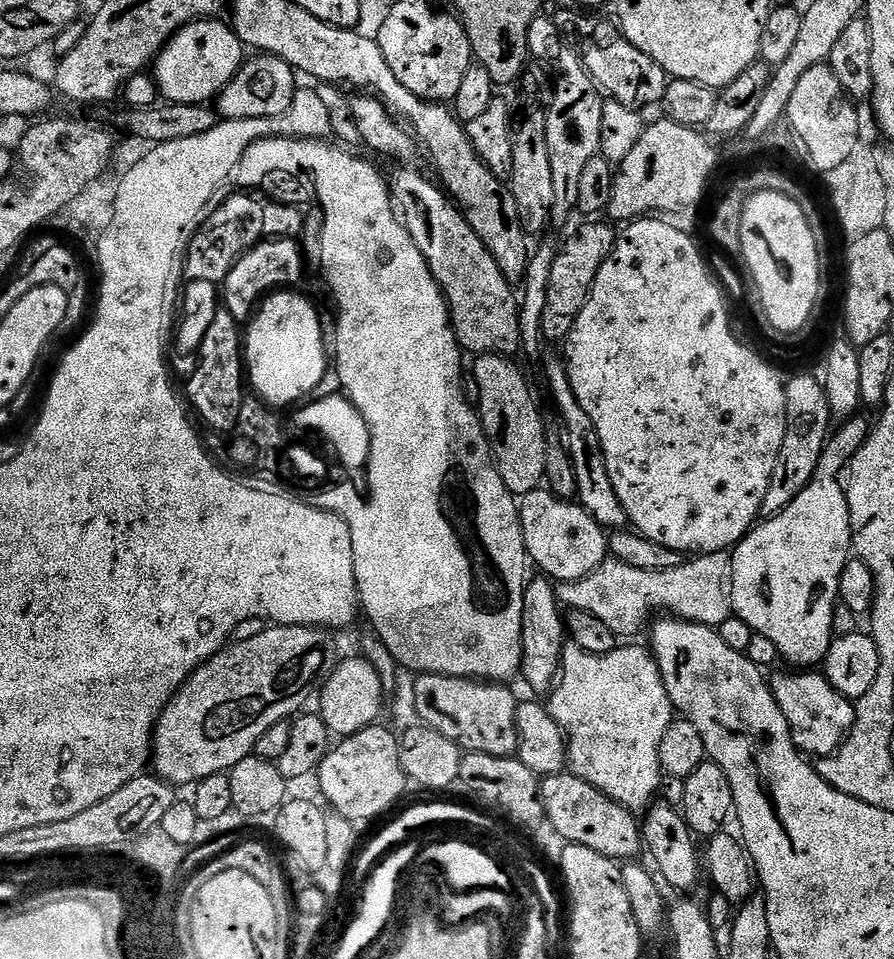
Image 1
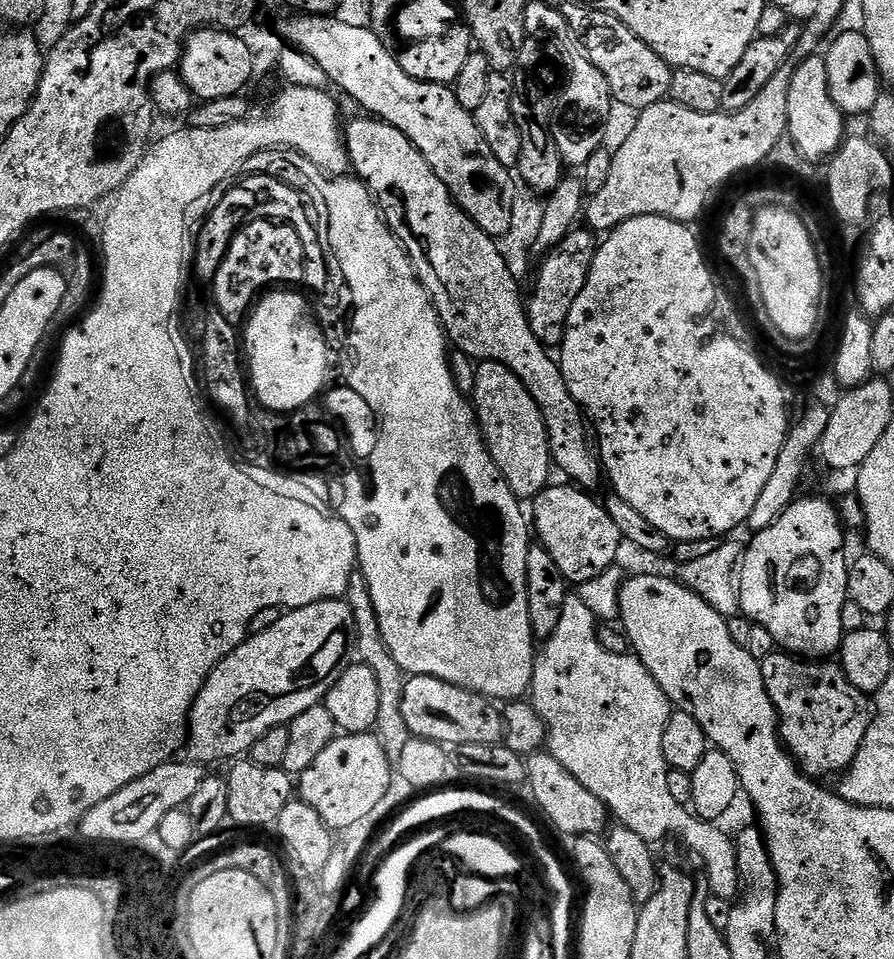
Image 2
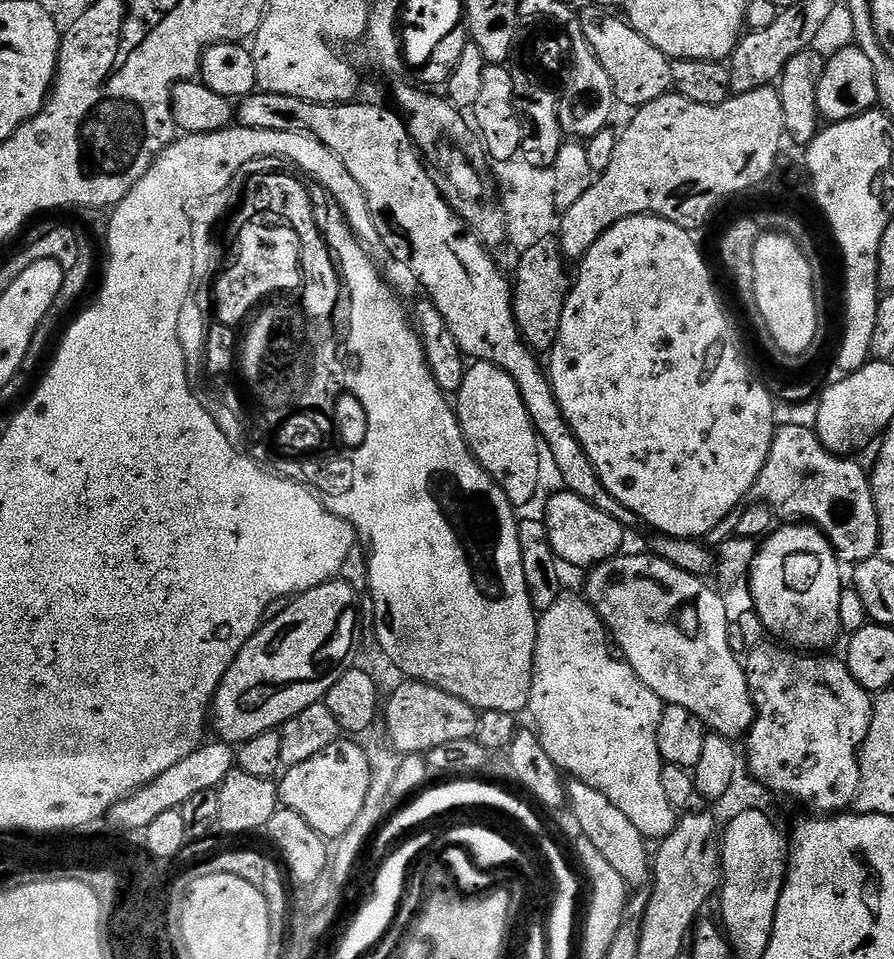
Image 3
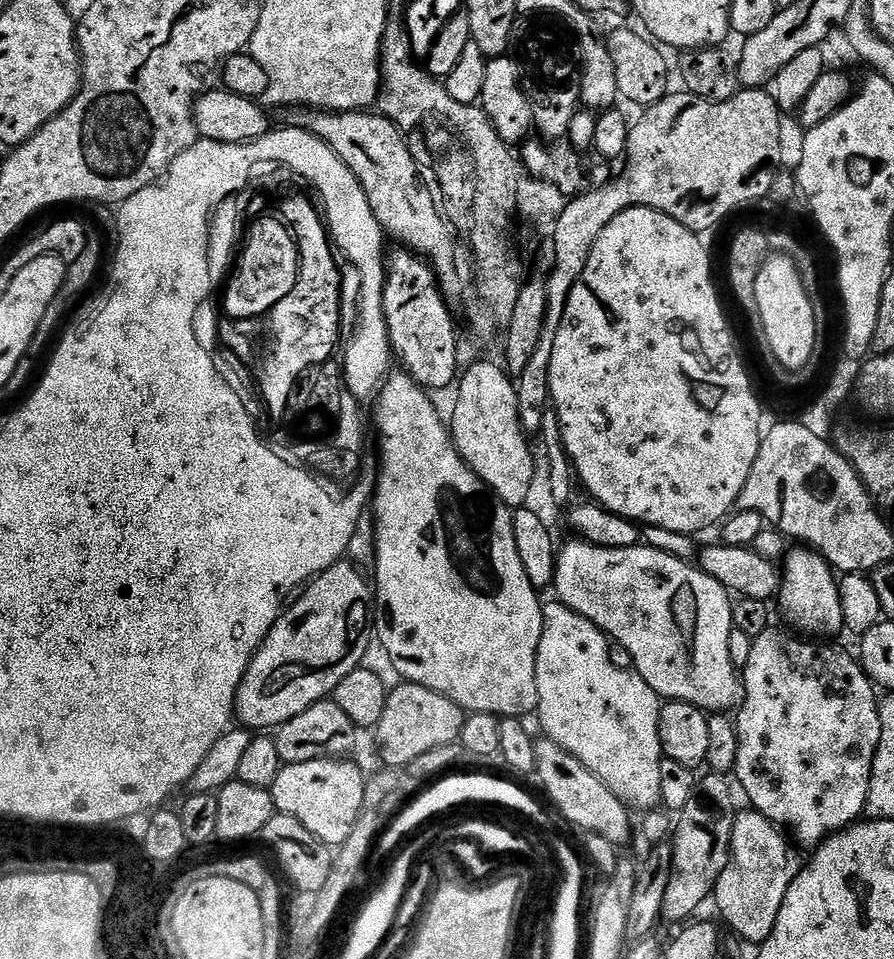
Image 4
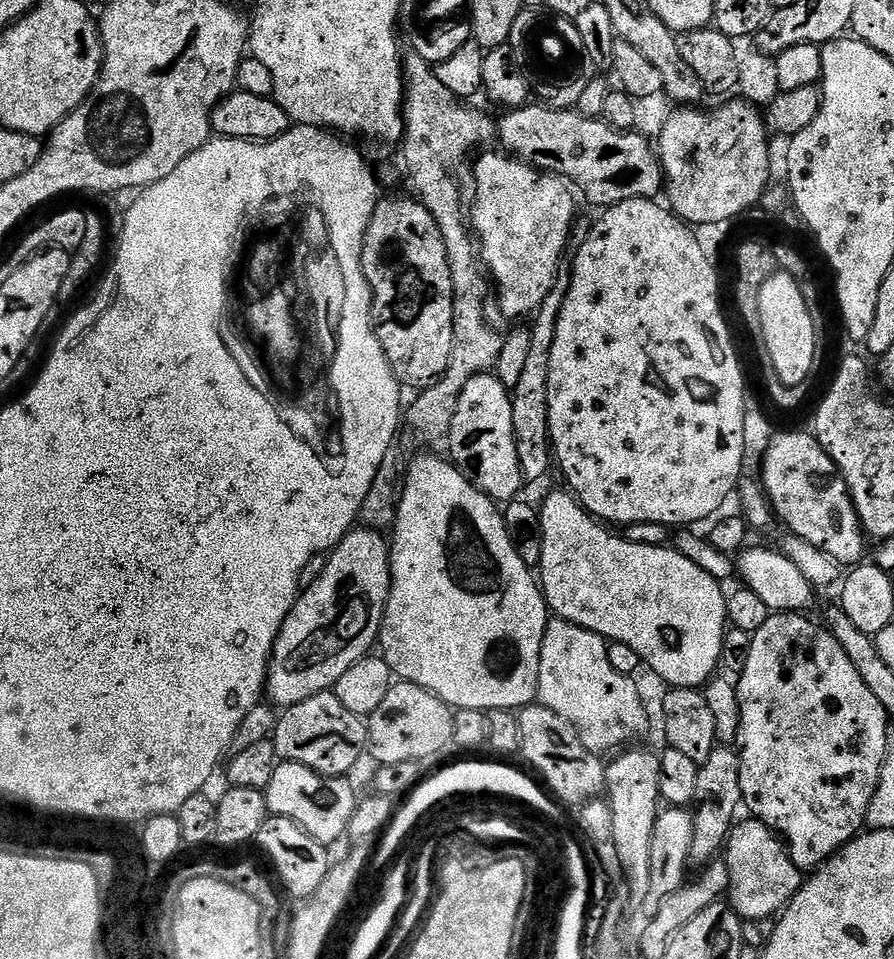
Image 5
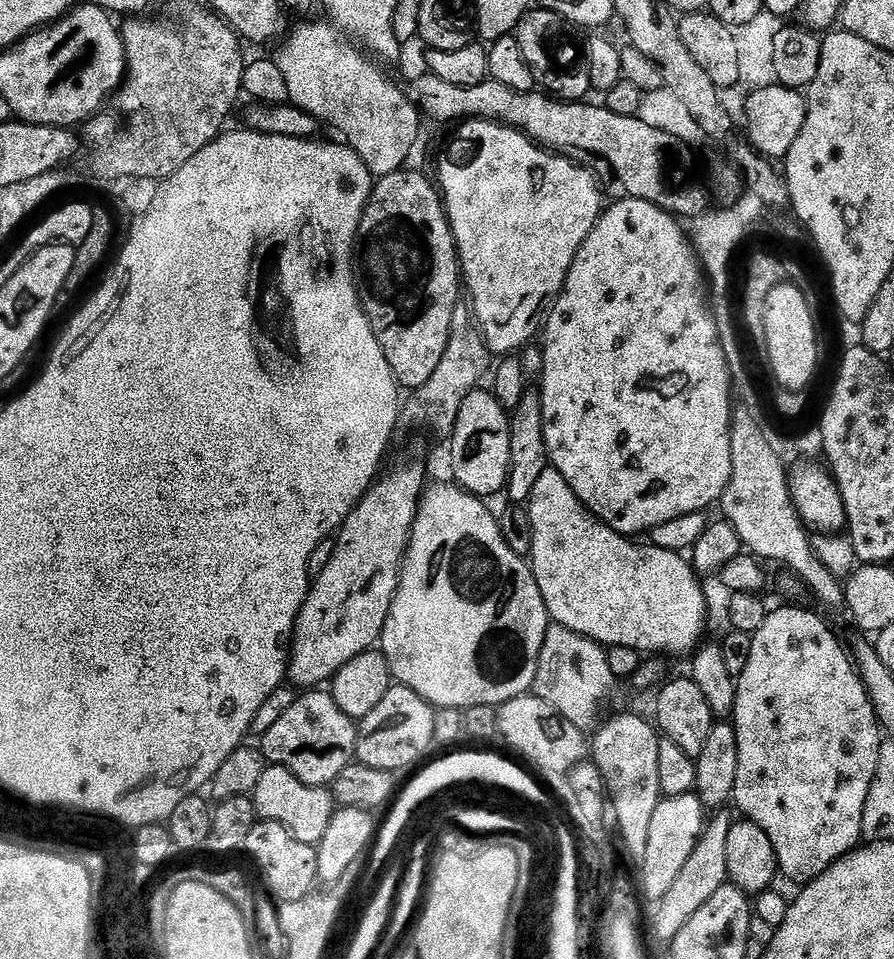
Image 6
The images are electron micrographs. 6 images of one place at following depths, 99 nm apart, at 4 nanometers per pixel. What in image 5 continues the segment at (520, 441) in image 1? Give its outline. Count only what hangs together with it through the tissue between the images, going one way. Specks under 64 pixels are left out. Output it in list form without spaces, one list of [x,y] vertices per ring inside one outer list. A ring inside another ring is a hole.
[[[483,374],[470,378],[462,387],[457,399],[457,409],[454,410],[453,424],[446,437],[446,445],[452,451],[451,463],[480,492],[485,492],[490,499],[497,502],[509,502],[521,495],[524,475],[520,472],[518,462],[518,446],[514,442],[514,410],[510,390],[494,374]]]

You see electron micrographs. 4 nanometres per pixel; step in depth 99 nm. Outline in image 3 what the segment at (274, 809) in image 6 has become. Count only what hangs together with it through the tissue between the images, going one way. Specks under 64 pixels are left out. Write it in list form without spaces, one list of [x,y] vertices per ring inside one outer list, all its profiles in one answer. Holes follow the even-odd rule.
[[[341,738],[326,746],[322,754],[291,765],[279,777],[280,802],[283,807],[302,814],[302,818],[306,818],[306,822],[310,822],[310,826],[320,836],[341,838],[361,813],[370,790],[370,780],[367,754],[356,744],[355,739]]]

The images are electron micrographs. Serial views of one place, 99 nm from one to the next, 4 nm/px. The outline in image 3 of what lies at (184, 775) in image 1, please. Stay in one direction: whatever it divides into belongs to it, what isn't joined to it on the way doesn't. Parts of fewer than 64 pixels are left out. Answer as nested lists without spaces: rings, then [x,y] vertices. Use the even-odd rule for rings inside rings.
[[[337,578],[328,580],[309,592],[299,593],[295,599],[283,605],[284,612],[278,613],[272,621],[269,619],[261,623],[246,646],[242,646],[230,670],[226,670],[216,697],[212,700],[210,724],[213,729],[216,727],[216,732],[220,735],[217,737],[223,743],[239,746],[258,734],[279,729],[290,718],[302,714],[302,710],[321,703],[327,697],[330,686],[342,678],[357,647],[357,604],[355,590],[346,581]]]

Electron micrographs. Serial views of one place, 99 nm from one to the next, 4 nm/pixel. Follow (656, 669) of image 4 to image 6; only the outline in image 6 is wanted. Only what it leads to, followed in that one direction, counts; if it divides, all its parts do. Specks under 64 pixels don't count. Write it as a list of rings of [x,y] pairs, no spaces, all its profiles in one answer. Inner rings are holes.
[[[551,466],[542,474],[542,478],[538,478],[538,482],[534,482],[534,490],[530,494],[526,509],[533,532],[530,567],[534,578],[538,582],[538,590],[542,594],[542,602],[546,602],[548,615],[555,623],[566,626],[570,630],[590,638],[596,644],[603,644],[607,647],[633,647],[634,650],[641,654],[664,654],[660,652],[669,652],[672,656],[680,656],[683,652],[685,654],[691,653],[701,643],[702,637],[700,635],[704,632],[704,619],[708,616],[708,600],[704,597],[703,586],[700,585],[702,583],[701,577],[681,553],[653,548],[651,543],[637,542],[635,539],[622,535],[621,532],[616,532],[610,526],[606,526],[576,497],[574,490],[570,490],[566,478],[562,478],[562,474]]]

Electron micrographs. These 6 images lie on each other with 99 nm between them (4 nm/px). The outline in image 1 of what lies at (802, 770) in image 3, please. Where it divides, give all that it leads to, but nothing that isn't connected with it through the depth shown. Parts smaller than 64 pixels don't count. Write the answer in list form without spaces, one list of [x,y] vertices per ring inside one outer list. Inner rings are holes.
[[[788,670],[771,677],[770,687],[786,722],[790,726],[792,741],[801,753],[831,757],[840,751],[856,721],[856,704],[846,699],[828,681],[828,677],[816,670]]]

